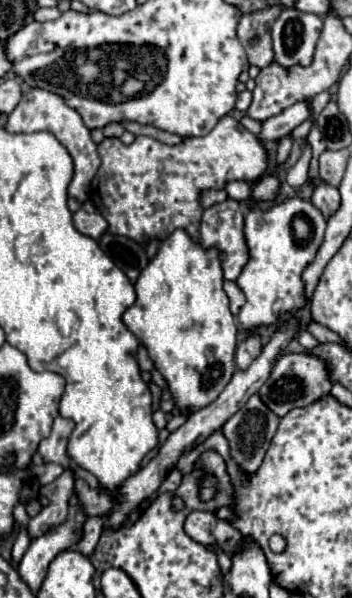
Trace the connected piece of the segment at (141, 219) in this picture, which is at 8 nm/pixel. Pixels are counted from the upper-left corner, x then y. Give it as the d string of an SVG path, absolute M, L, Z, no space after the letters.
M230 116L220 118L220 122L210 134L200 138L186 138L178 146L166 146L148 136L138 136L130 146L124 146L118 138L106 138L98 146L98 154L102 164L96 174L96 194L90 194L90 200L106 218L108 232L128 236L130 240L136 240L138 244L150 242L152 238L164 240L178 228L186 230L194 240L198 240L200 216L204 210L198 200L200 190L204 188L222 190L228 182L234 182L234 180L254 184L268 174L268 150L252 132L248 132L238 120Z

